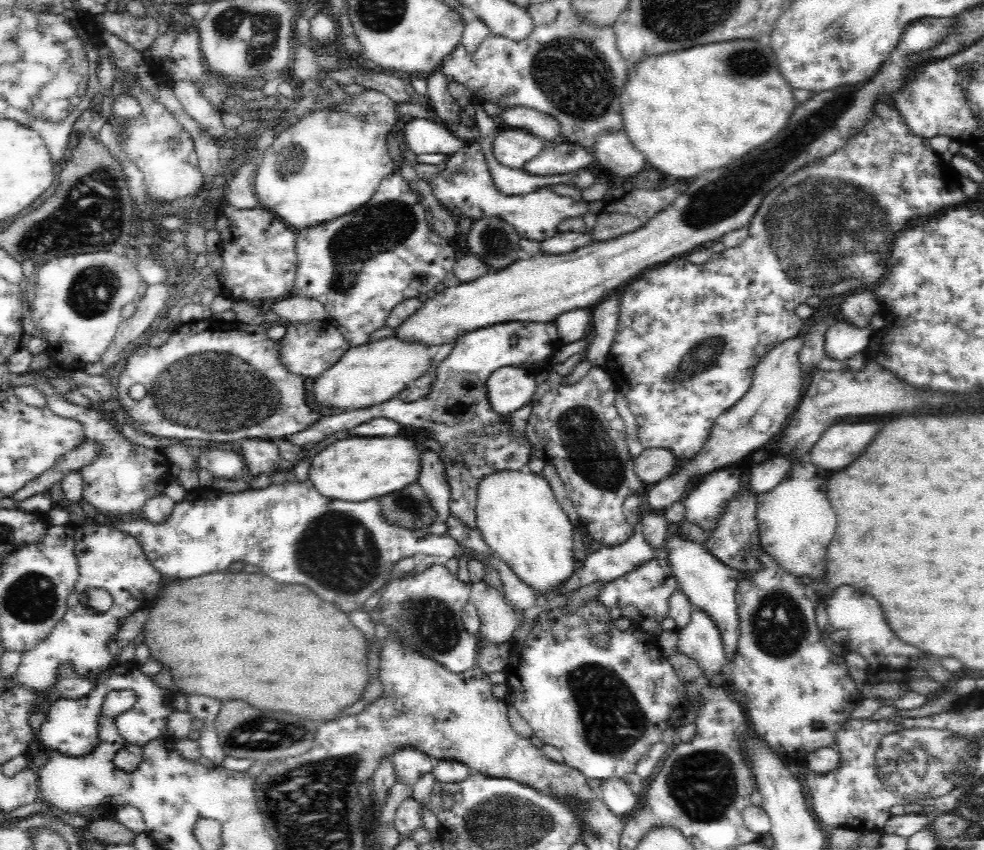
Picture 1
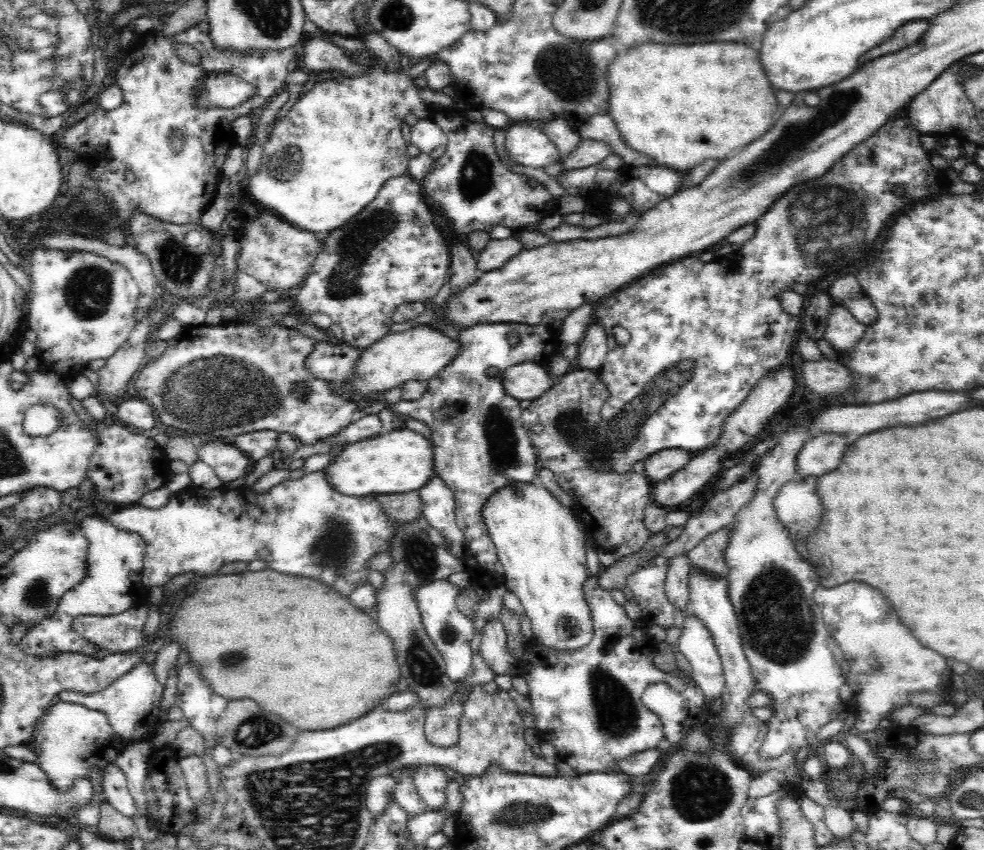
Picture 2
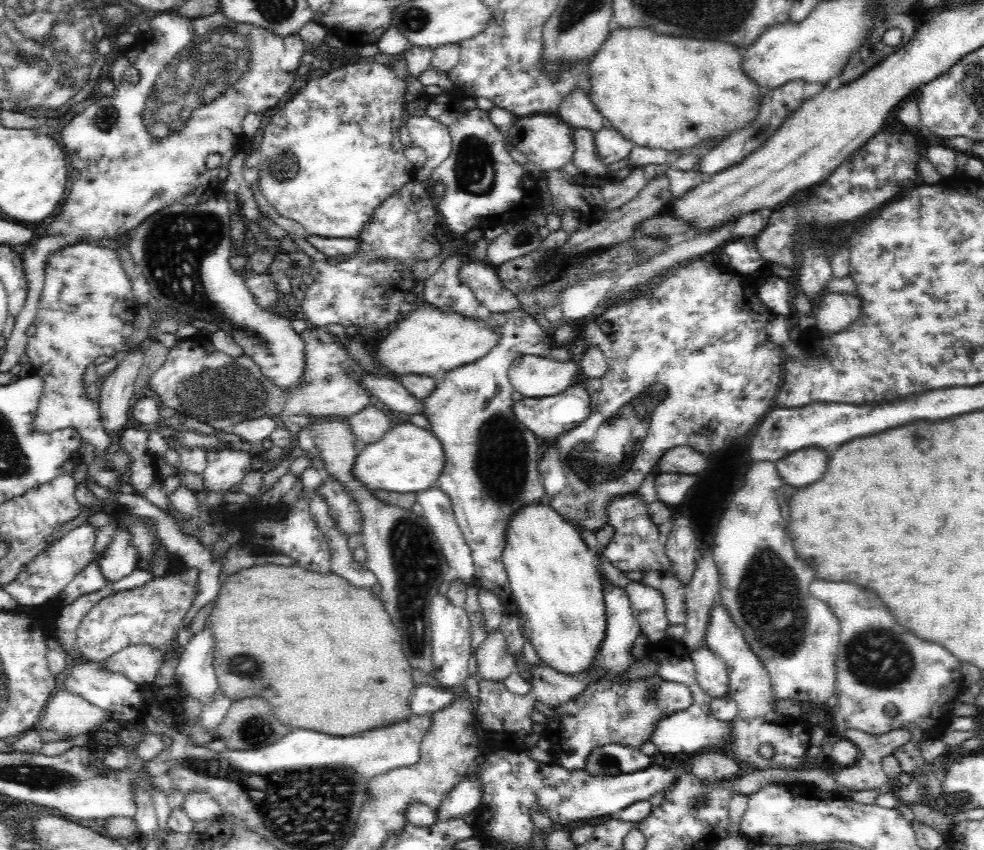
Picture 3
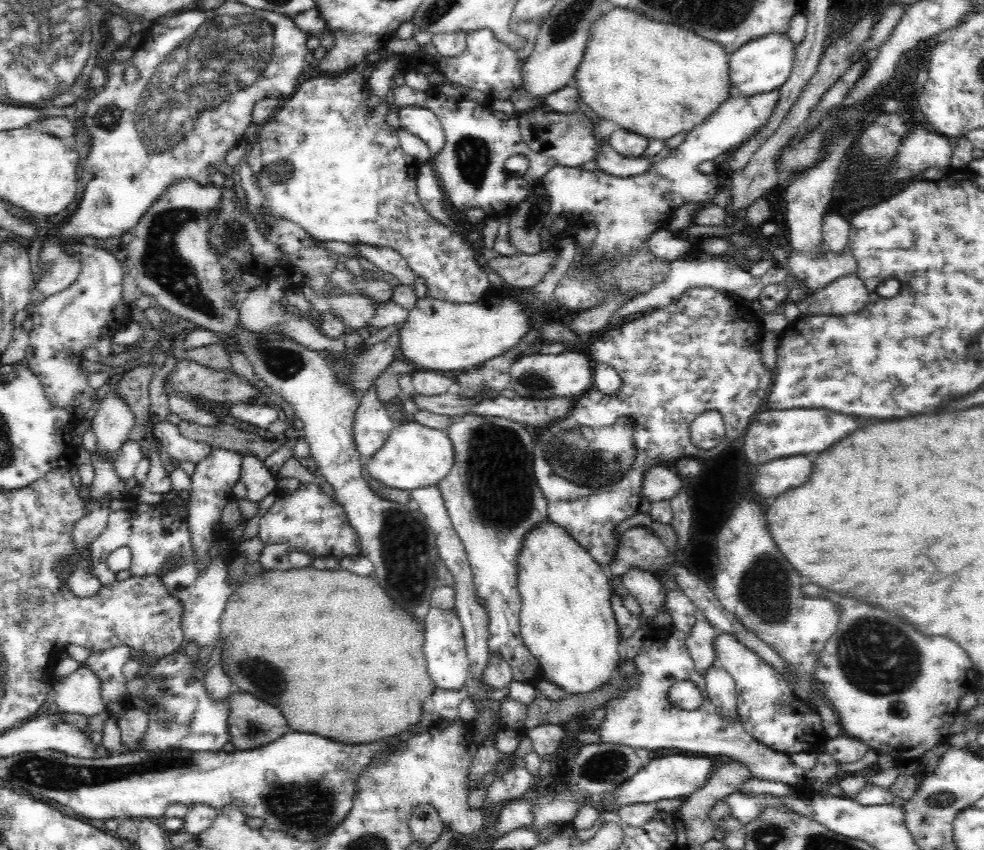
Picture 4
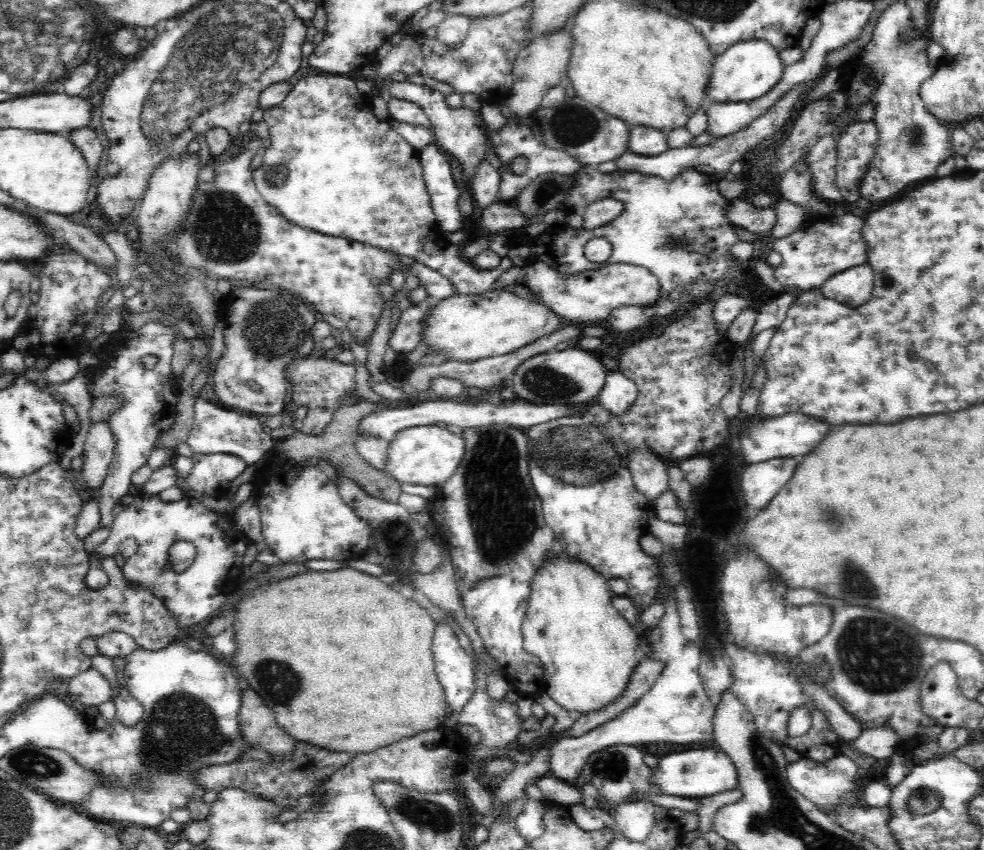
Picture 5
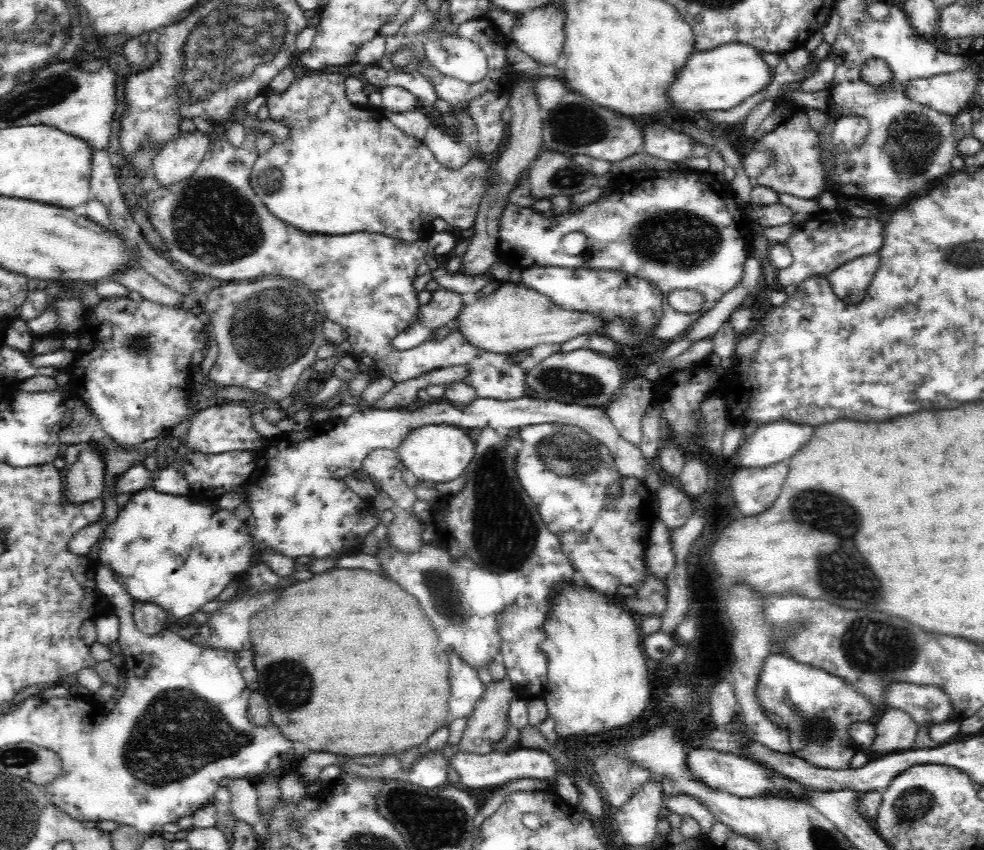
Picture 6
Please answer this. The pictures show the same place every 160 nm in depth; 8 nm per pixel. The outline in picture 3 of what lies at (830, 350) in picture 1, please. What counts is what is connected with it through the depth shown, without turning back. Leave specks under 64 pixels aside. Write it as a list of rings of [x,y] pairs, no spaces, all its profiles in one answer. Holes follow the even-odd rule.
[[[826,291],[812,305],[816,329],[828,335],[841,333],[848,324],[856,322],[861,316],[861,299],[852,295]]]

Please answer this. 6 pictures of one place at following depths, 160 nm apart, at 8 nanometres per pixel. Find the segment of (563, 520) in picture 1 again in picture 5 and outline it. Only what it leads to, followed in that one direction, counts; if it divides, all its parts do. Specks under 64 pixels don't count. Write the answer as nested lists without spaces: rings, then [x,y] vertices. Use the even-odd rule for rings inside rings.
[[[557,548],[559,551],[554,555],[545,555],[545,562],[538,566],[530,578],[528,606],[520,624],[520,633],[524,650],[538,657],[544,665],[545,692],[548,696],[564,710],[574,710],[582,715],[590,710],[604,708],[625,690],[639,656],[640,635],[614,608],[614,593],[607,580],[588,563],[582,563],[576,557],[562,552],[562,548]]]

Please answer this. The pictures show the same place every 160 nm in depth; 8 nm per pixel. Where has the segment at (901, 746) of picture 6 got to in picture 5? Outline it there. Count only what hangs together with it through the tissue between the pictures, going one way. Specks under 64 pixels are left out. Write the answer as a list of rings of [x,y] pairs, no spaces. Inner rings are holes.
[[[890,727],[864,728],[854,740],[840,740],[838,750],[846,745],[853,750],[866,754],[866,756],[874,756],[877,759],[890,758],[897,752],[898,737],[894,735],[894,730],[890,729]]]

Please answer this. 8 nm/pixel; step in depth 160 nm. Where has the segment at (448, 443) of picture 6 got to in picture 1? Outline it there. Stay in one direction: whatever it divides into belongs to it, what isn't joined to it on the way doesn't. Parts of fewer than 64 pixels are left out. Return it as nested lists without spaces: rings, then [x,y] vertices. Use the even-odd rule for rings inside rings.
[[[404,435],[338,440],[311,458],[307,479],[320,495],[334,500],[362,502],[383,497],[417,483],[420,449],[417,439],[408,439]]]

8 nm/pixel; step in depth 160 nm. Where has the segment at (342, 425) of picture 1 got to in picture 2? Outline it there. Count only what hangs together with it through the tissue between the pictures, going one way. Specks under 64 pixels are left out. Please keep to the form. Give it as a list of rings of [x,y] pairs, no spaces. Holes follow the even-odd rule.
[[[482,323],[460,329],[456,356],[426,383],[426,392],[416,400],[401,399],[396,403],[370,400],[355,419],[378,416],[390,406],[394,415],[427,421],[433,447],[433,473],[450,488],[455,498],[455,521],[464,535],[467,551],[463,562],[472,575],[472,585],[493,589],[504,585],[504,575],[498,567],[497,553],[486,525],[482,521],[482,504],[497,489],[513,483],[532,483],[539,469],[536,452],[527,430],[521,422],[522,409],[516,399],[504,393],[502,376],[508,366],[532,362],[545,365],[550,356],[558,353],[561,345],[558,333],[549,325],[520,323]],[[506,334],[518,334],[520,341],[512,347]]]

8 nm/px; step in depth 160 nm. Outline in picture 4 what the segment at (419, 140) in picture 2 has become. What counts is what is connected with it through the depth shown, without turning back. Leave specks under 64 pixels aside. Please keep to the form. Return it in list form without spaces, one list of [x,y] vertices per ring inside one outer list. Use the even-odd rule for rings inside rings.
[[[411,106],[401,108],[398,114],[402,128],[421,138],[428,145],[426,161],[432,164],[446,142],[446,135],[439,118],[430,109]]]

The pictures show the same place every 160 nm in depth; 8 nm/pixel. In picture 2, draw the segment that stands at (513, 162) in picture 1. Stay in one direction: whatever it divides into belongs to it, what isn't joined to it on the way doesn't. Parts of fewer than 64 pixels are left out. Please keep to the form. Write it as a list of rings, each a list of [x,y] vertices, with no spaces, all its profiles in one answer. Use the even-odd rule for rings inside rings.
[[[518,122],[505,130],[504,152],[516,164],[545,168],[559,158],[554,143],[530,122]]]

